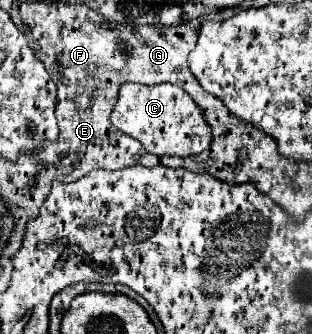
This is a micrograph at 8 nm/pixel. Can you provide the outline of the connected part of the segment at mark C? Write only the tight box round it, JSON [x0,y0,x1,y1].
[112,84,210,156]

